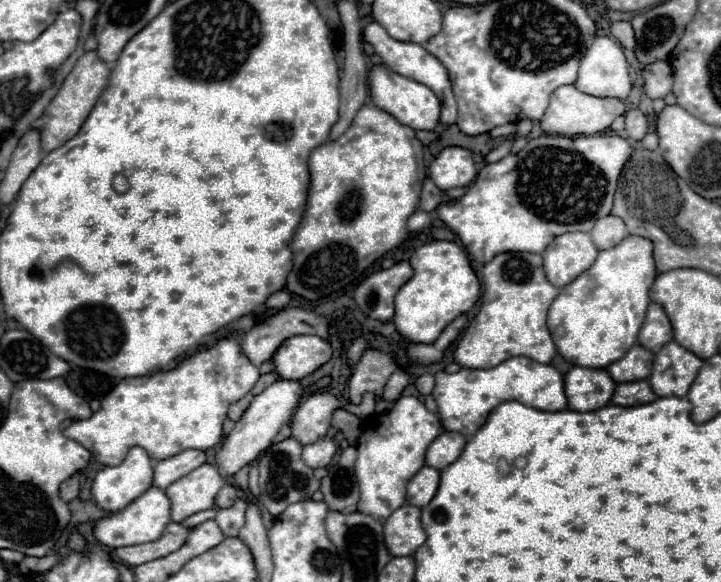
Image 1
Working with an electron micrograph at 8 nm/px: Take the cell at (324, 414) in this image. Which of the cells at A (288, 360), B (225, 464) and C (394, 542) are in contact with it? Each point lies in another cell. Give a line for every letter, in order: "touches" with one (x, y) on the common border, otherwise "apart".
A: apart
B: touches (294, 410)
C: apart

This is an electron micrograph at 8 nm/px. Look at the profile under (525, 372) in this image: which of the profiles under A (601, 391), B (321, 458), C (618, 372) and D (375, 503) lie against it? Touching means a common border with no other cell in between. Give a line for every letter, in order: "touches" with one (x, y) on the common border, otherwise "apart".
A: touches (565, 391)
B: apart
C: apart
D: touches (440, 420)

